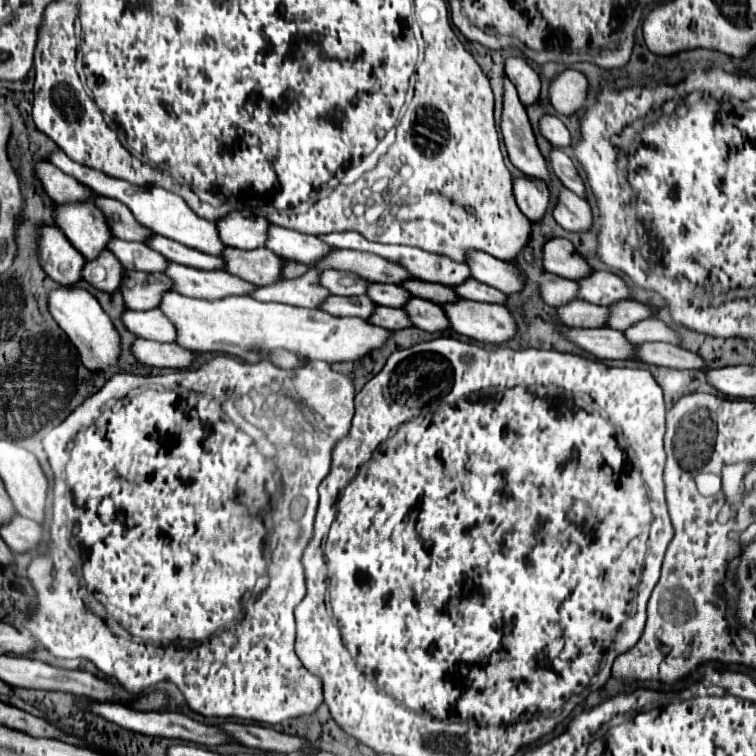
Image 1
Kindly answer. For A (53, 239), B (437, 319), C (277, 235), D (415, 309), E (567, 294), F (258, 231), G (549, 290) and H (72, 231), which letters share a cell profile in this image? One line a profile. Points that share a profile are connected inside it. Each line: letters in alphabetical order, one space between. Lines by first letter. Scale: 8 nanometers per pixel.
A
B D
C
E G
F
H

